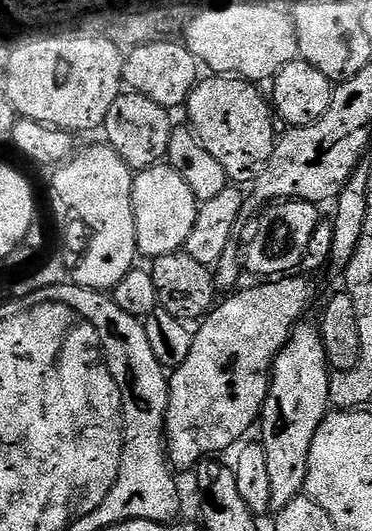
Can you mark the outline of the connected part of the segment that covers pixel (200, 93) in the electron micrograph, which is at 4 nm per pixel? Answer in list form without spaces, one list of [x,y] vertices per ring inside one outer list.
[[[215,74],[210,78],[212,80],[200,79],[186,102],[185,113],[191,119],[189,127],[205,150],[209,150],[209,154],[221,162],[228,181],[239,186],[250,185],[261,170],[265,170],[275,149],[277,131],[272,105],[250,80],[230,74]]]

